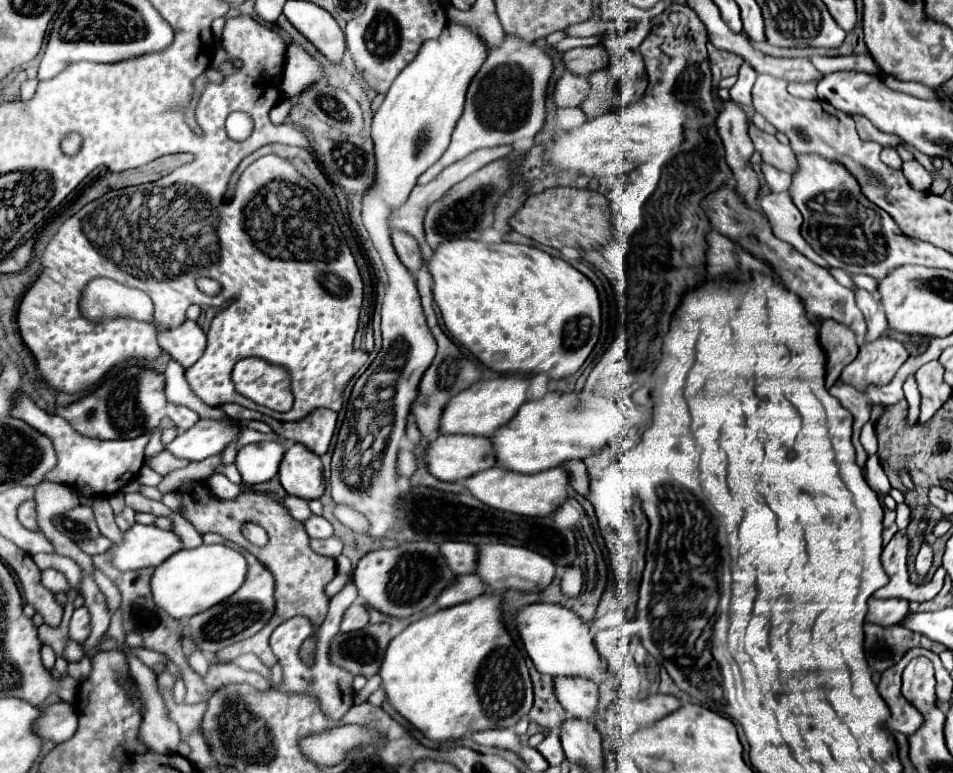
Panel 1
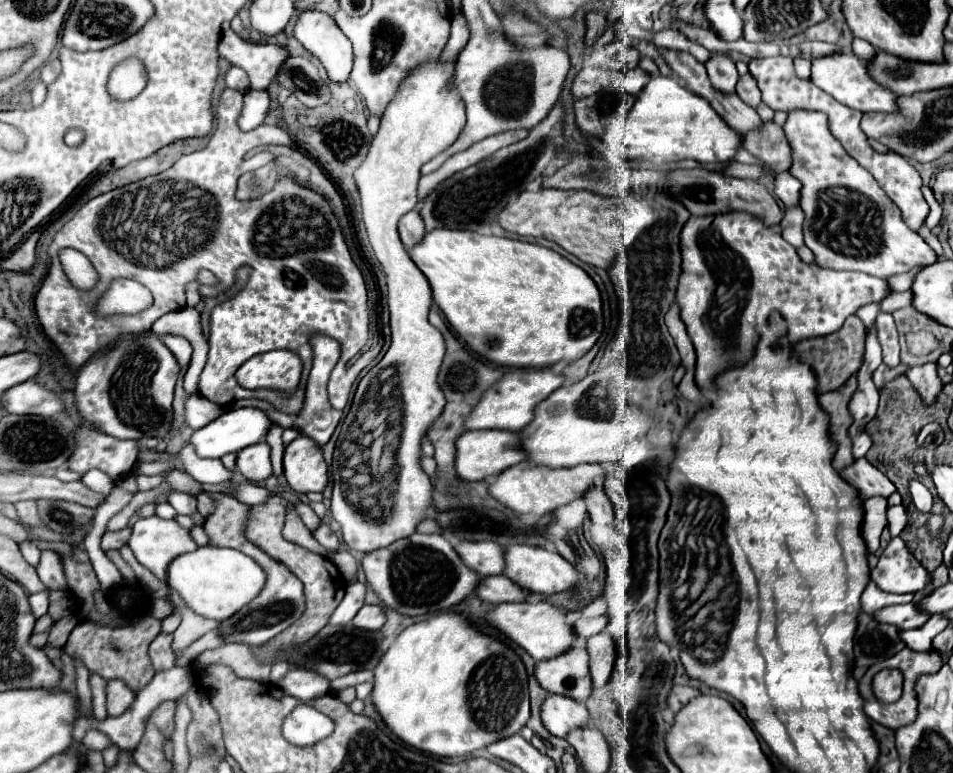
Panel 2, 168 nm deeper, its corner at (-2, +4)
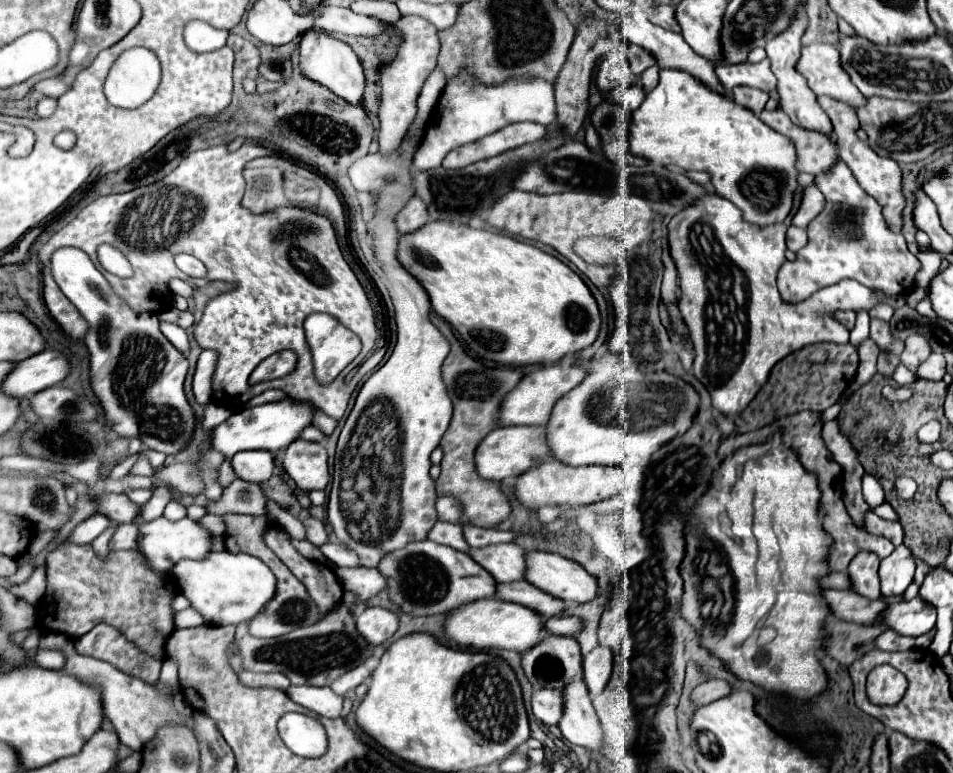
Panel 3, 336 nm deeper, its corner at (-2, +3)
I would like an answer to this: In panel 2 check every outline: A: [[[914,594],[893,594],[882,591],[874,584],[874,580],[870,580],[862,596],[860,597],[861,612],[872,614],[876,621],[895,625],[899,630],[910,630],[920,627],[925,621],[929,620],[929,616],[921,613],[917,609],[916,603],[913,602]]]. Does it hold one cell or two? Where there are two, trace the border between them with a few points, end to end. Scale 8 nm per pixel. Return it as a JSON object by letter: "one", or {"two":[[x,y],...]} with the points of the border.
{"A":{"two":[[912,602],[890,604],[871,613]]}}

